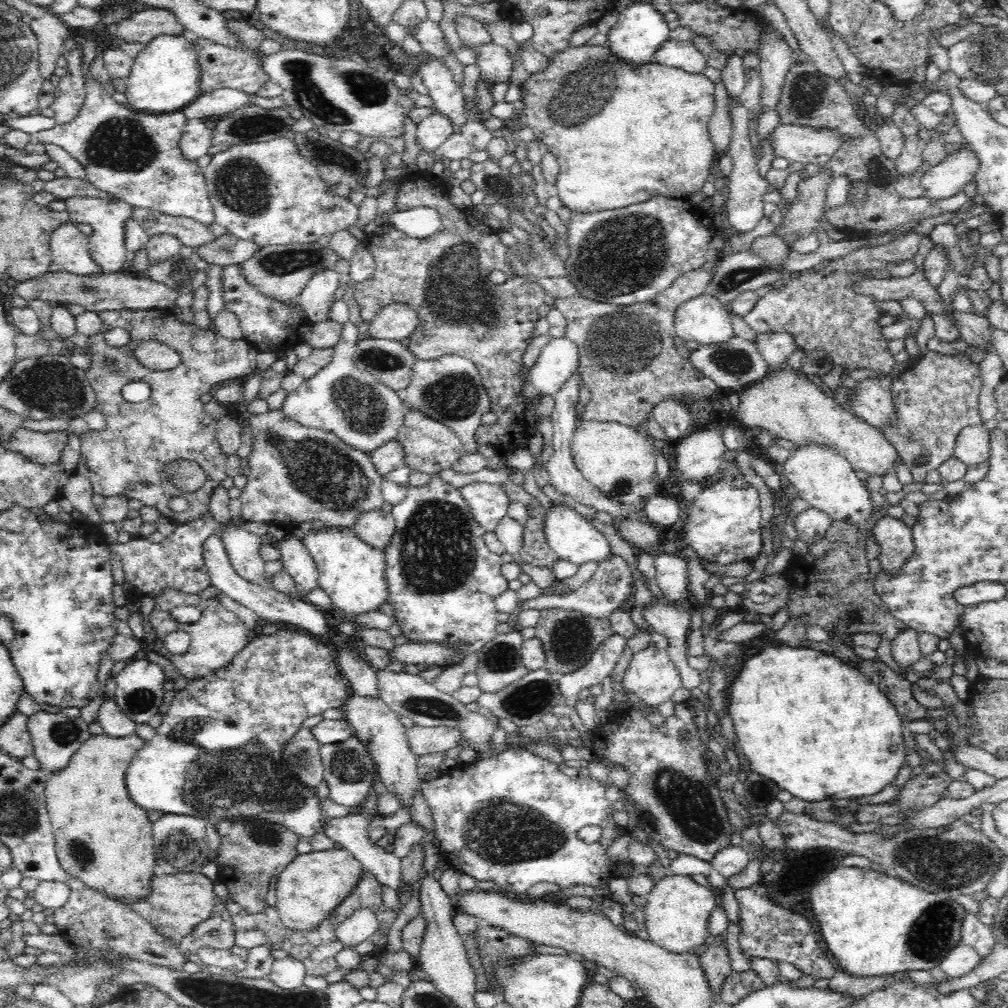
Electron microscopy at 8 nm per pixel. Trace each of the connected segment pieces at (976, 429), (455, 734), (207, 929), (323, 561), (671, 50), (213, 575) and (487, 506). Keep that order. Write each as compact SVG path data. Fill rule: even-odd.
M965 425L957 433L953 456L968 466L988 461L990 441L990 432L986 425Z
M413 724L406 729L406 736L411 751L416 756L428 754L432 756L436 752L444 752L465 742L461 732L449 726L421 727Z
M216 896L216 904L211 918L198 924L190 934L187 934L180 941L179 948L188 961L200 965L203 962L198 956L198 948L208 946L230 949L235 944L236 931L237 928L232 915L226 908L226 903Z
M312 529L306 532L302 543L316 564L319 588L330 596L339 615L352 620L358 615L377 612L380 606L388 603L385 555L360 540L354 530Z
M668 39L656 51L655 62L676 68L692 75L702 75L708 65L707 56L700 52L690 41Z
M218 535L208 536L203 545L203 552L205 566L208 568L208 575L211 579L211 586L216 588L216 591L224 593L228 598L236 600L238 604L252 610L258 616L260 624L284 624L284 626L292 626L293 630L305 632L316 638L328 634L328 630L331 629L329 626L329 613L308 604L306 601L300 601L288 594L277 592L271 587L264 588L244 581L244 578L241 578L234 571L225 552L225 546Z
M470 483L459 488L474 520L485 532L495 532L498 521L508 514L510 502L499 484Z

